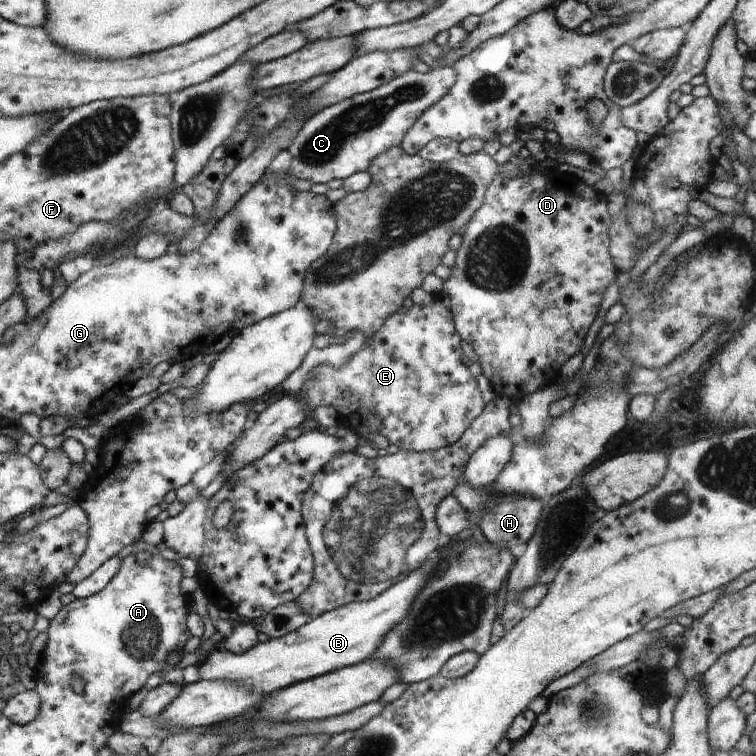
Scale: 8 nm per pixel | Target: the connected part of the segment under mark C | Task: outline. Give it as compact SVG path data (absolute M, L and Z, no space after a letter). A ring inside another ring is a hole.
M453 66L426 73L410 69L370 92L358 93L323 108L302 126L288 146L292 156L289 173L312 184L326 184L334 178L344 180L351 174L368 171L376 156L398 146L418 116L448 94L456 78Z

